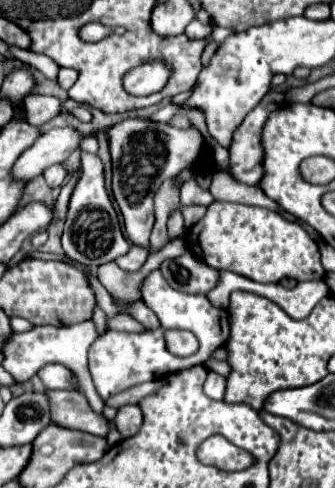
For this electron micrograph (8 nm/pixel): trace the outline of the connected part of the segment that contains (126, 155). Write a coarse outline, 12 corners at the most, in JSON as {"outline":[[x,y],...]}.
{"outline":[[128,118],[110,132],[112,194],[148,246],[162,182],[202,154],[198,128]]}

